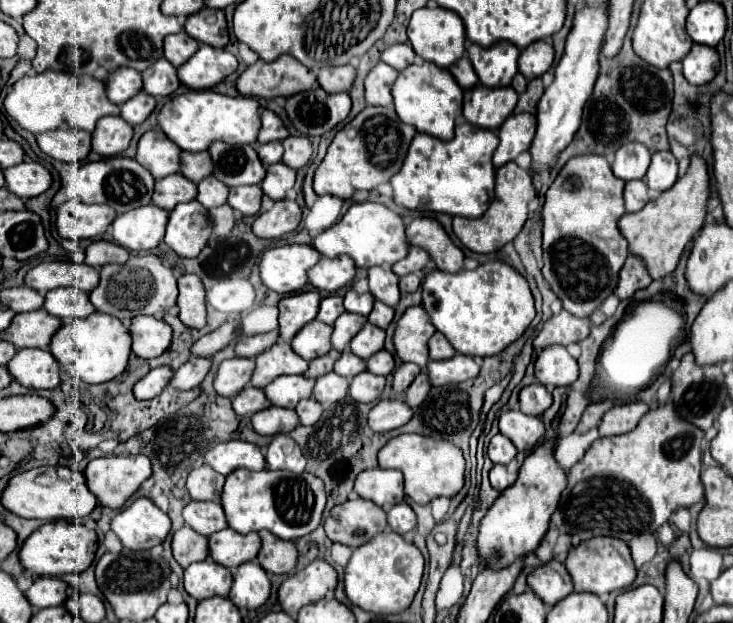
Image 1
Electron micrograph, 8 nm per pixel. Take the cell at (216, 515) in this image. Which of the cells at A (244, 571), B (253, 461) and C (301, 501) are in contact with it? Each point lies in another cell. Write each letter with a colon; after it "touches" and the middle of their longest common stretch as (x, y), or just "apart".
A: apart
B: apart
C: touches (224, 513)

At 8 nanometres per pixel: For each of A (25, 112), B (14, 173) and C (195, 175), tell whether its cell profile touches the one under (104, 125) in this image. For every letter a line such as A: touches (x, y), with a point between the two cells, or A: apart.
A: touches (102, 117)
B: apart
C: apart

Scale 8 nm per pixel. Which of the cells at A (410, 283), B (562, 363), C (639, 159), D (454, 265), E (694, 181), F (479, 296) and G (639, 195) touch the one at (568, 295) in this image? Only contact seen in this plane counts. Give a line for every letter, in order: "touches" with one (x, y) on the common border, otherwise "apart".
A: apart
B: apart
C: touches (615, 175)
D: apart
E: touches (622, 233)
F: apart
G: touches (623, 198)

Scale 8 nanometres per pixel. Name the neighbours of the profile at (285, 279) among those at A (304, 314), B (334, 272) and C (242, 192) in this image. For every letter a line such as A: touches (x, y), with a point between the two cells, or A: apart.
A: touches (292, 293)
B: touches (312, 267)
C: apart

